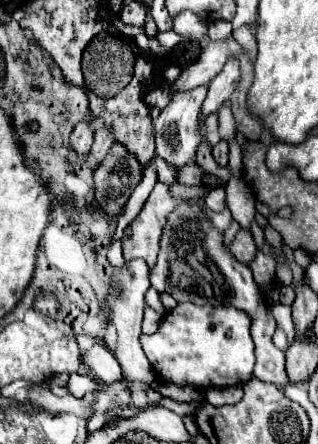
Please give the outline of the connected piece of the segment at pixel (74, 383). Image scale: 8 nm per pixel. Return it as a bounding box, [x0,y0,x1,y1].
[65,373,97,397]

